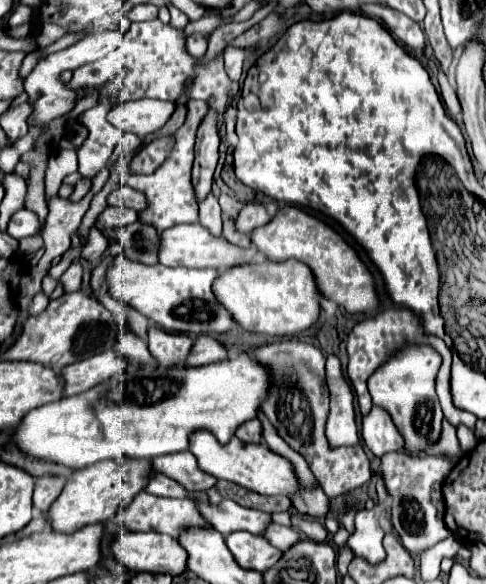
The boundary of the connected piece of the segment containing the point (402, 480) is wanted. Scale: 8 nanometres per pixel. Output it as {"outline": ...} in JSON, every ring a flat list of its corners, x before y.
{"outline":[[403,450,385,454,381,458,379,476,383,478,383,484,385,484,391,500,393,500,393,504,391,504,391,522,393,522,395,532,403,540,403,546,411,554,419,554,421,550,431,548,437,542,451,536,445,522,437,520,435,506,431,502,431,486,437,480,445,480,451,466,453,464,451,464,449,458,435,458,435,456,427,456,427,454,409,456]]}

